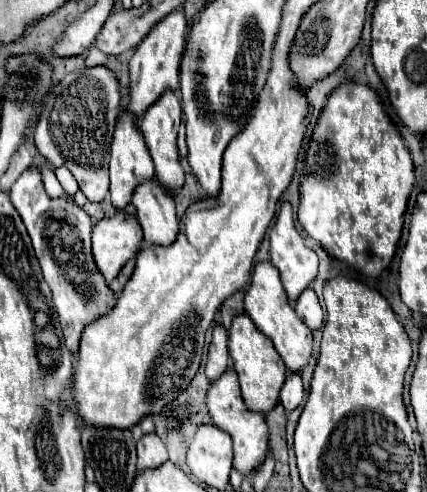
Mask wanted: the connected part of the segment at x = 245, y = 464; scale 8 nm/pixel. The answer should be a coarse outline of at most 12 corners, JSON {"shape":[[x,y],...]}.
{"shape":[[235,370],[207,394],[213,424],[249,476],[269,452],[265,416],[245,406]]}

